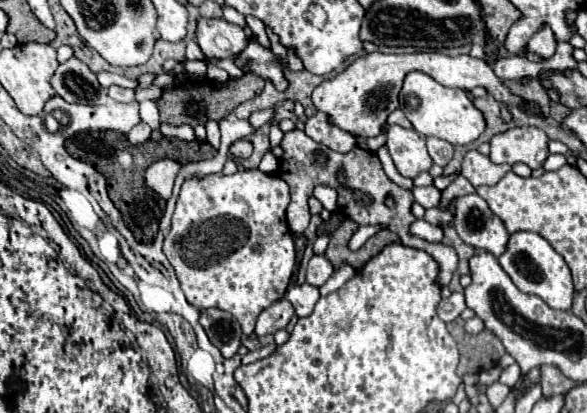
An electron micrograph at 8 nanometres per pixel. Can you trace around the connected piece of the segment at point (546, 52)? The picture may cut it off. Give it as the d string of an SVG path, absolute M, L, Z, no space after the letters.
M544 26L542 30L538 30L530 42L528 42L528 48L526 52L534 52L538 54L542 60L548 60L554 56L554 50L556 50L556 40L554 40L554 34L548 26Z

